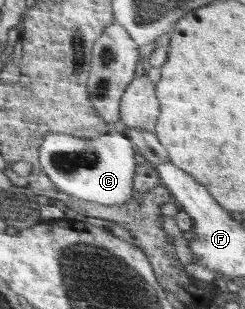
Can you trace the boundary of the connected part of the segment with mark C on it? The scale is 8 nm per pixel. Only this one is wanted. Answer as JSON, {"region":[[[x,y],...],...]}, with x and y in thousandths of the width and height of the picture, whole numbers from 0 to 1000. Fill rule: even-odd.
{"region":[[[461,421],[404,443],[404,495],[384,482],[376,453],[388,447],[343,450],[282,434],[200,430],[200,447],[180,443],[159,479],[159,528],[180,566],[212,579],[245,621],[282,634],[429,663],[518,657],[547,625],[547,557],[559,534],[535,453],[510,430]],[[351,456],[380,479],[359,476]],[[416,479],[429,479],[437,498],[416,498]]]}

